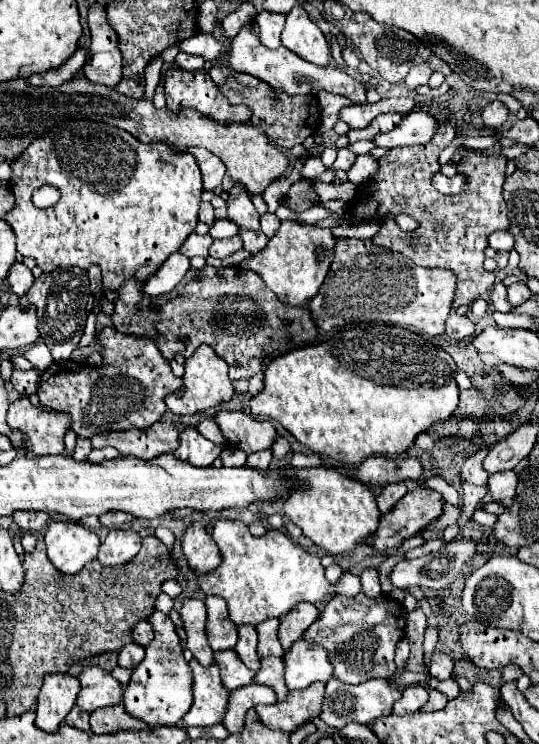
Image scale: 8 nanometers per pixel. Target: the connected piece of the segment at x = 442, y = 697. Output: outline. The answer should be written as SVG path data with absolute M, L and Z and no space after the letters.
M430 688L428 692L430 692L430 698L428 698L428 702L426 702L424 706L422 706L422 710L424 710L424 712L434 712L434 710L442 710L442 708L446 706L446 702L448 702L446 694L442 694L442 692L434 690L434 688Z

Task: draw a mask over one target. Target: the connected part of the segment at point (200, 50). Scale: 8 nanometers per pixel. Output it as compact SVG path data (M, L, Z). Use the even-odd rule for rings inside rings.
M198 32L188 40L182 40L178 46L182 52L202 56L206 60L206 70L210 70L212 62L222 54L222 46L214 40L212 34L206 34L206 32Z

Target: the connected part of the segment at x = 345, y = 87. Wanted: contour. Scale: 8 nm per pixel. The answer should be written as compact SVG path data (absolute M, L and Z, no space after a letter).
M254 24L242 28L234 36L232 48L230 48L230 54L228 54L228 66L232 66L236 72L252 74L252 76L264 80L276 92L286 92L286 94L318 94L320 90L326 90L326 92L336 92L336 94L348 96L350 100L354 100L358 104L362 104L366 100L364 84L354 80L352 76L348 76L344 70L332 68L332 66L326 66L326 68L314 66L314 64L302 60L300 56L296 56L294 52L290 52L284 46L280 46L278 50L264 48L264 44L260 44L260 38L254 32Z

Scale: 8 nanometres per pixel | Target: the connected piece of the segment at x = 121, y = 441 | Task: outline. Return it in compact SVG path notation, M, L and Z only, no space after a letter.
M156 422L146 430L128 430L128 432L110 432L92 436L94 448L114 446L122 456L152 458L164 452L174 452L180 444L180 432L170 422Z

